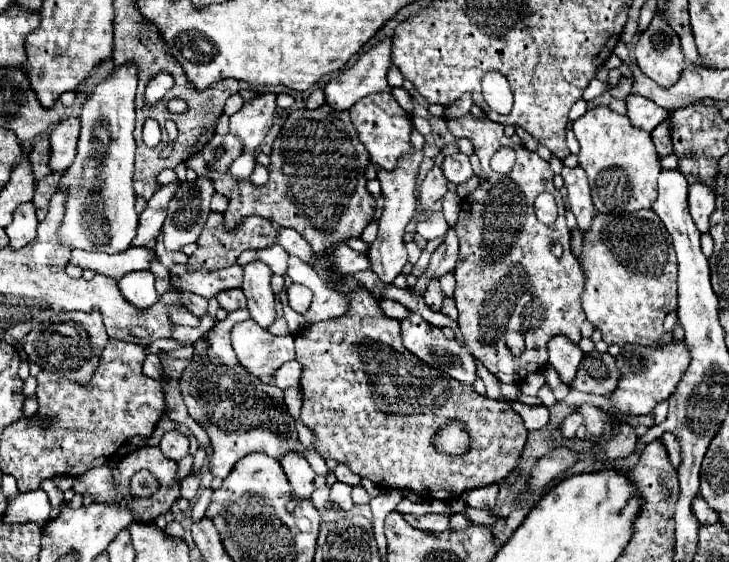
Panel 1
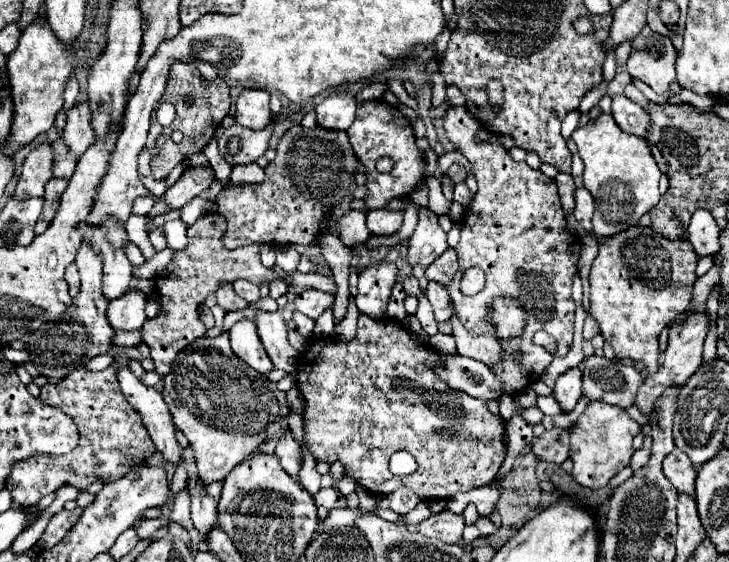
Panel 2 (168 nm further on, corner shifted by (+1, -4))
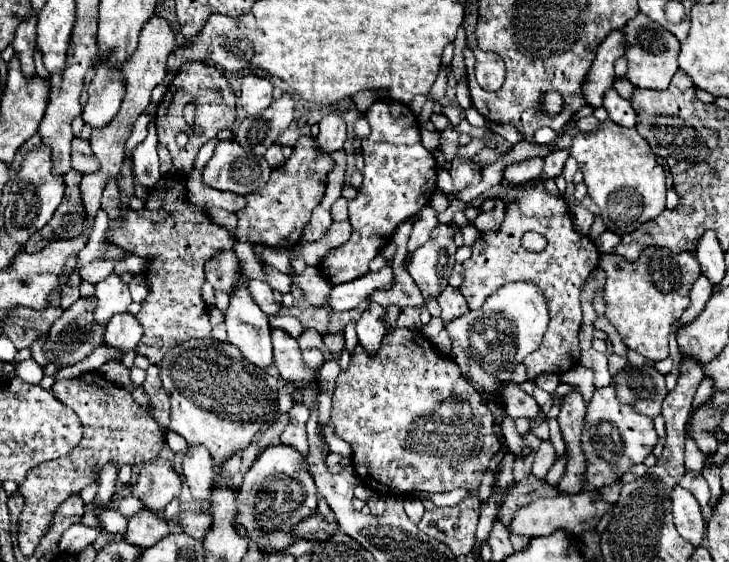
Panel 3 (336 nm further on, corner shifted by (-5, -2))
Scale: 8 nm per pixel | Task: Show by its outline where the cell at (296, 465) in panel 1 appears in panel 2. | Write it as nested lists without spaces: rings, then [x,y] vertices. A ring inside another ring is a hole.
[[[287,430],[287,432],[279,438],[277,448],[275,448],[275,454],[277,454],[277,458],[281,460],[283,470],[285,470],[289,476],[297,478],[299,468],[301,468],[301,462],[303,462],[303,454],[301,454],[299,442],[293,438],[291,430]]]

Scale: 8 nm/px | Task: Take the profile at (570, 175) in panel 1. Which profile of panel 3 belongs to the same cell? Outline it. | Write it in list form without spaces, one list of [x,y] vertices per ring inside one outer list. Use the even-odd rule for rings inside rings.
[[[575,206],[573,208],[573,224],[577,230],[589,230],[589,226],[595,222],[595,214],[591,214],[589,210],[581,208],[581,206]]]

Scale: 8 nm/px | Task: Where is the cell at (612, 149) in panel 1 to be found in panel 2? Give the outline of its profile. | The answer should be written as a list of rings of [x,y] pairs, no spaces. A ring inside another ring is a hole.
[[[601,114],[597,120],[577,128],[571,138],[577,144],[581,160],[585,162],[585,188],[595,200],[593,234],[607,238],[635,226],[639,218],[647,214],[661,198],[661,170],[651,156],[645,138],[625,136],[625,132],[613,124],[613,118],[609,114]]]

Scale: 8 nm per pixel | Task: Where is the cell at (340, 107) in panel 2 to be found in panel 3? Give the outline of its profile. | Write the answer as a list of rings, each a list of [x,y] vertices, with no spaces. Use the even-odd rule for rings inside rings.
[[[329,112],[327,116],[321,118],[319,134],[317,134],[317,142],[321,150],[325,152],[341,150],[345,144],[345,138],[347,138],[347,124],[339,112]]]

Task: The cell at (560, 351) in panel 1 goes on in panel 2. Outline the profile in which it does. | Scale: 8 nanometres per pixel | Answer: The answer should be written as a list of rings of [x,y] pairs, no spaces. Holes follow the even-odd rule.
[[[571,368],[565,374],[561,374],[557,384],[555,384],[553,396],[555,396],[557,404],[559,404],[559,408],[565,414],[569,414],[575,408],[577,400],[583,396],[583,392],[581,392],[581,370]]]

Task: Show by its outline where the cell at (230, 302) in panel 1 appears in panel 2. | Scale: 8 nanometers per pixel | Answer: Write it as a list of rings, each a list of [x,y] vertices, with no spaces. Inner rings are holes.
[[[221,284],[221,286],[217,288],[215,296],[217,296],[217,304],[219,304],[223,310],[243,310],[243,308],[247,308],[245,300],[235,294],[235,290],[233,290],[231,284]]]

